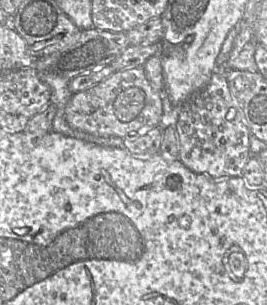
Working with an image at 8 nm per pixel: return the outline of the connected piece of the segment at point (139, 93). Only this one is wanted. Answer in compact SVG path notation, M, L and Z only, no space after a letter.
M140 66L114 71L103 81L73 94L65 107L65 120L75 130L123 139L158 126L163 109L164 94L153 88Z

